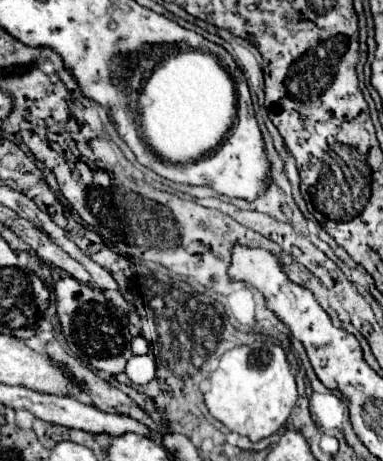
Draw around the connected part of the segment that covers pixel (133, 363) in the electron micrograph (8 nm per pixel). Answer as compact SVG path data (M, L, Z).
M149 354L131 356L131 360L127 362L127 368L125 368L125 374L129 376L129 380L133 384L147 384L155 376L155 360Z

